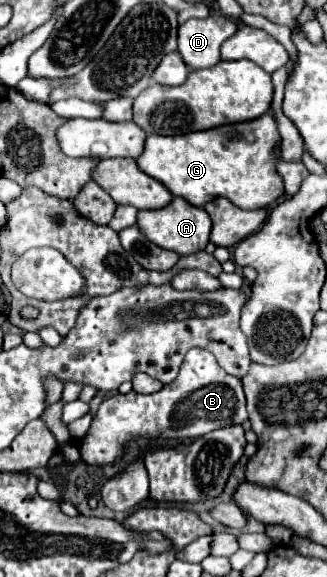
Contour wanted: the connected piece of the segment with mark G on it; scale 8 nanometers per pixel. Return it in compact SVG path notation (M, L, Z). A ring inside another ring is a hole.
M270 114L260 118L224 124L210 130L188 132L180 136L148 136L144 152L136 158L138 168L162 182L172 196L186 198L192 206L224 196L238 208L266 208L284 194L282 178L276 172L274 146L280 140L276 120Z

